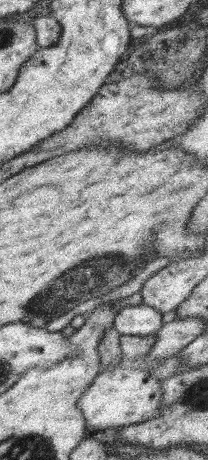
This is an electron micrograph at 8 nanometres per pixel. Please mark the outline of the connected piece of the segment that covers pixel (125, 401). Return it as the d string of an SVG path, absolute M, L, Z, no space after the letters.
M109 366L100 371L87 391L79 398L77 408L88 426L96 430L143 423L159 416L162 401L162 383L149 371L127 366Z

